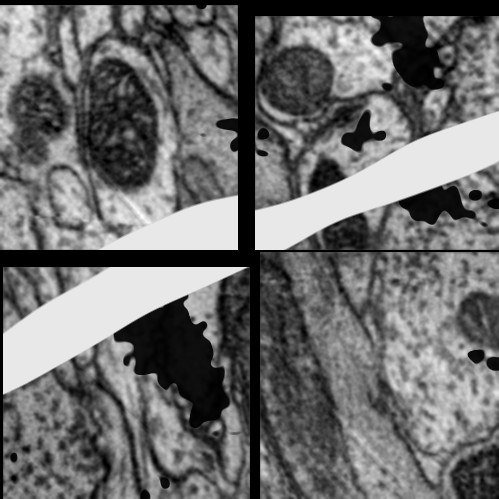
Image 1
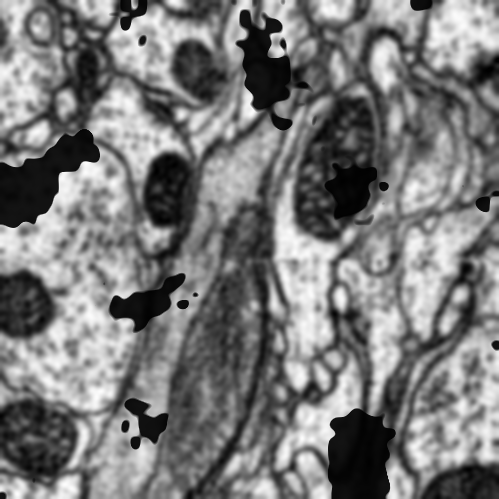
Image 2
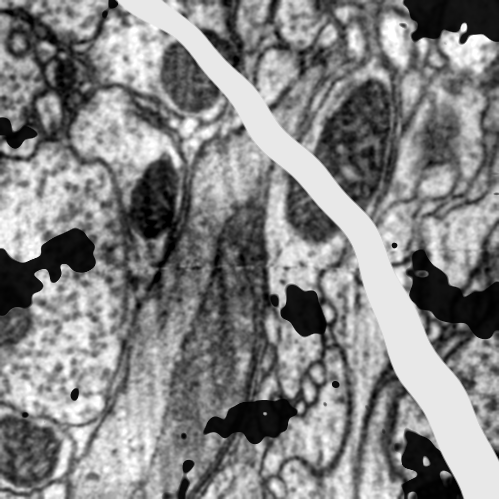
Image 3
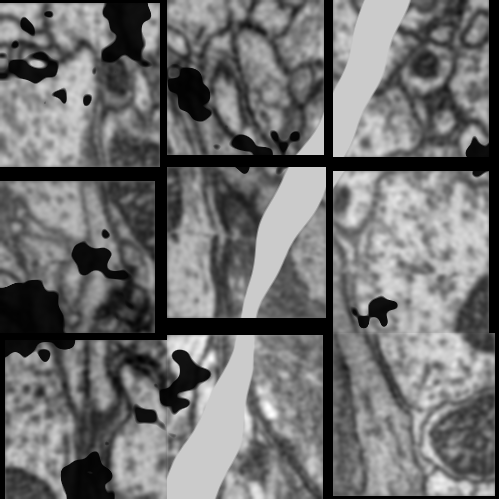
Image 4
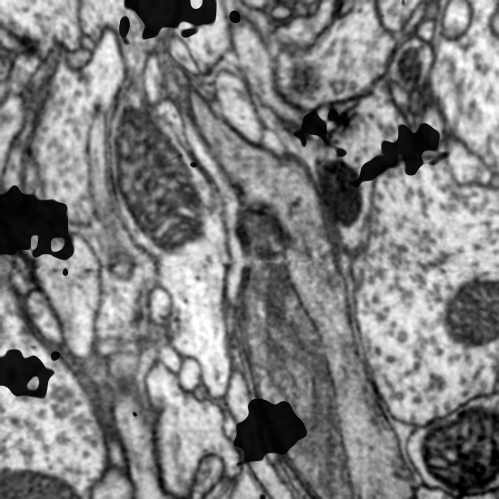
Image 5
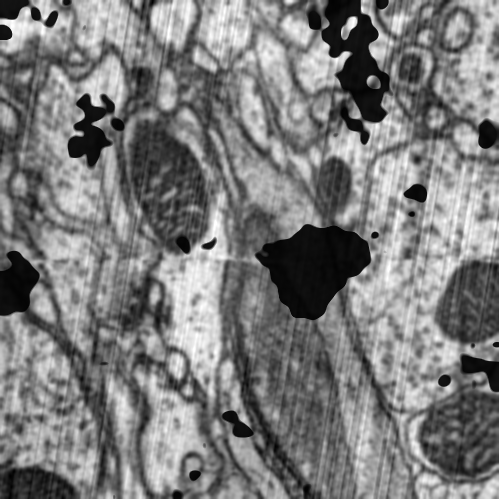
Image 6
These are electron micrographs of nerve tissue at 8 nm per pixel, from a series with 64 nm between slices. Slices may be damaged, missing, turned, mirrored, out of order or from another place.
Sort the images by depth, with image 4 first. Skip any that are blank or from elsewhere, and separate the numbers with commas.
4, 6, 5, 2, 3, 1

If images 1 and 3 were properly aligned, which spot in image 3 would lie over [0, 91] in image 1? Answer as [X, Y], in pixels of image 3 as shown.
[479, 108]

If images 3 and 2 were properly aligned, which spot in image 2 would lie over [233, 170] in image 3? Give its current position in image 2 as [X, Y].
[244, 162]

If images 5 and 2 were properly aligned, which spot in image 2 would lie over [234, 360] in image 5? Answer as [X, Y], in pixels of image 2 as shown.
[274, 356]

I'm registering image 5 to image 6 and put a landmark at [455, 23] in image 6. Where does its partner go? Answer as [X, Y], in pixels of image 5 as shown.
[454, 12]

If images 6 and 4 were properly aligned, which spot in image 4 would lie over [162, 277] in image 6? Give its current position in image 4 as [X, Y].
[147, 285]

